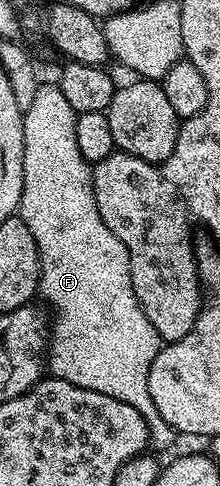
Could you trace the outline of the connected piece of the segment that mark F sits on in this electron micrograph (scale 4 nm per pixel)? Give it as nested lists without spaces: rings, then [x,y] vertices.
[[[56,84],[39,85],[36,100],[32,100],[32,108],[25,110],[22,115],[24,188],[22,189],[22,199],[18,205],[17,213],[24,220],[24,224],[28,224],[28,228],[36,240],[36,248],[38,249],[38,294],[54,309],[54,322],[52,318],[48,326],[48,370],[53,377],[68,380],[68,384],[76,384],[80,388],[88,388],[92,392],[104,392],[104,396],[112,396],[116,400],[124,400],[124,404],[132,404],[132,408],[136,408],[136,412],[140,412],[140,416],[144,416],[146,426],[150,429],[149,445],[155,446],[155,448],[153,447],[155,451],[166,450],[173,444],[174,438],[176,439],[176,432],[167,424],[164,416],[160,416],[160,412],[156,412],[156,404],[152,404],[152,396],[148,392],[148,384],[146,383],[146,377],[152,368],[152,360],[156,360],[156,356],[162,350],[164,343],[162,337],[156,332],[156,328],[152,328],[148,316],[144,316],[144,308],[140,308],[140,300],[136,300],[136,292],[132,288],[132,280],[130,279],[128,248],[124,248],[124,244],[120,244],[120,240],[116,240],[116,236],[112,236],[108,224],[104,224],[104,220],[100,220],[100,212],[96,208],[96,196],[94,195],[92,166],[91,163],[84,160],[84,156],[80,156],[80,147],[76,144],[77,119],[78,115],[75,114],[72,104],[68,104],[68,100],[64,100],[64,92],[60,92],[60,88]]]

